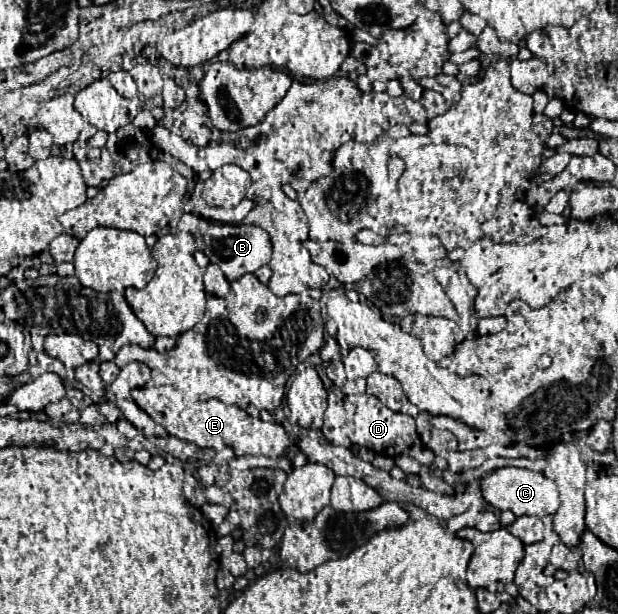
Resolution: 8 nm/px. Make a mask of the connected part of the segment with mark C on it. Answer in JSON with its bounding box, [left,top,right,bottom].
[481,468,561,516]

